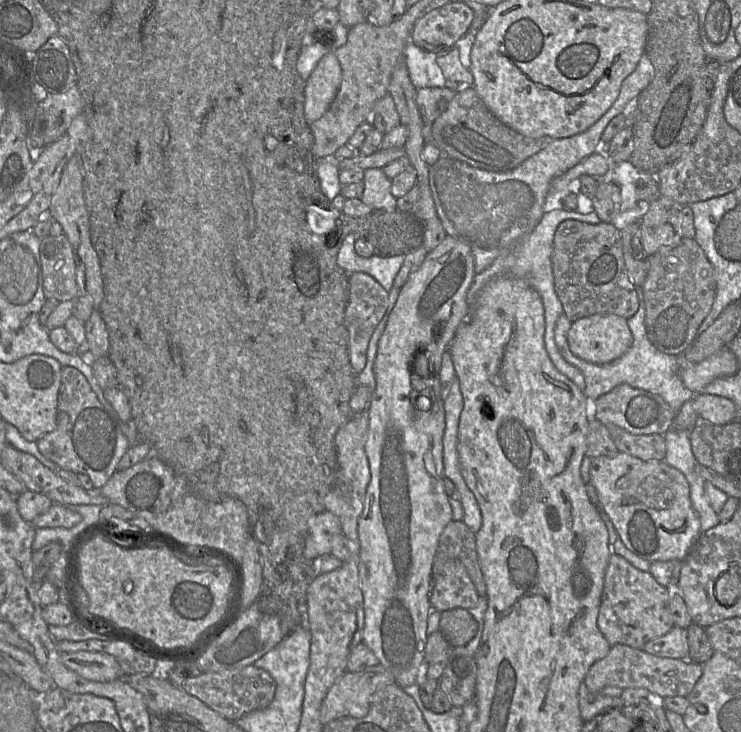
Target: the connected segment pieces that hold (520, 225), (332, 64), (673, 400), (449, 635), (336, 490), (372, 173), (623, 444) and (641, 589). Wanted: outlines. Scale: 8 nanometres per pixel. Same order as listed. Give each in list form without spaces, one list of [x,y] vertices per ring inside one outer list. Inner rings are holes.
[[[643,53],[636,69],[622,82],[618,97],[597,122],[574,136],[550,140],[543,149],[512,171],[490,172],[443,155],[429,167],[429,187],[436,214],[448,236],[470,247],[476,274],[487,269],[529,235],[544,212],[564,209],[563,201],[567,195],[577,195],[578,213],[589,214],[594,211],[592,198],[580,191],[579,178],[590,175],[597,179],[608,179],[605,175],[613,164],[607,158],[606,148],[601,147],[602,133],[615,116],[628,111],[653,78],[653,65]]]
[[[328,51],[305,81],[304,116],[310,125],[320,119],[335,98],[342,79],[340,63],[333,51]]]
[[[644,295],[637,312],[627,319],[628,326],[633,336],[633,343],[630,349],[620,358],[607,364],[594,364],[587,362],[575,356],[568,346],[568,331],[572,322],[562,313],[555,325],[555,343],[562,357],[571,365],[580,370],[585,380],[584,394],[590,401],[590,407],[593,401],[600,396],[610,392],[620,384],[628,384],[631,387],[649,391],[661,396],[674,411],[678,411],[681,406],[693,399],[696,395],[683,384],[680,377],[681,358],[675,355],[665,354],[659,351],[649,341],[645,326],[645,300]]]
[[[464,608],[440,613],[440,630],[452,647],[466,646],[477,634],[476,619]]]
[[[365,410],[360,415],[352,415],[335,435],[338,471],[335,483],[324,499],[325,511],[338,517],[342,534],[350,541],[358,542],[358,520],[364,508],[367,487],[370,482],[369,462],[365,452],[368,435],[368,414]]]
[[[382,168],[364,170],[364,191],[361,201],[373,210],[397,210],[397,198],[391,194],[392,179],[388,178]]]
[[[613,424],[605,426],[618,452],[644,461],[665,461],[666,442],[663,435],[634,435]]]
[[[612,553],[598,615],[600,631],[611,646],[624,644],[643,649],[648,641],[665,635],[675,626],[670,611],[672,592],[673,589],[660,585],[650,572],[641,571],[622,556]]]

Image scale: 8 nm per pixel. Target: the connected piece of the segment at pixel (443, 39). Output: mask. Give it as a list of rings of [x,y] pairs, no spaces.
[[[452,1],[421,17],[414,25],[410,41],[436,54],[456,48],[456,42],[468,31],[474,16],[467,4]]]

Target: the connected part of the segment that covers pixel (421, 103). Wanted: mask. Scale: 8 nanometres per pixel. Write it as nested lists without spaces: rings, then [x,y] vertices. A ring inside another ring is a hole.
[[[447,87],[423,88],[417,90],[416,104],[424,123],[432,123],[448,107],[457,91]]]

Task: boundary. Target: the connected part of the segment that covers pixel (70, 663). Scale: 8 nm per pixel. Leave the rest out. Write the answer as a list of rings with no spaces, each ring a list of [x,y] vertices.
[[[60,652],[61,662],[86,680],[110,682],[122,677],[117,660],[103,652]]]

